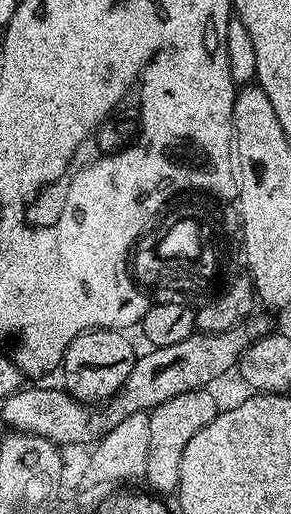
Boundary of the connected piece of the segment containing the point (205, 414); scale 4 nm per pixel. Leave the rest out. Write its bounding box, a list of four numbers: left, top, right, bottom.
[143,388,217,495]

